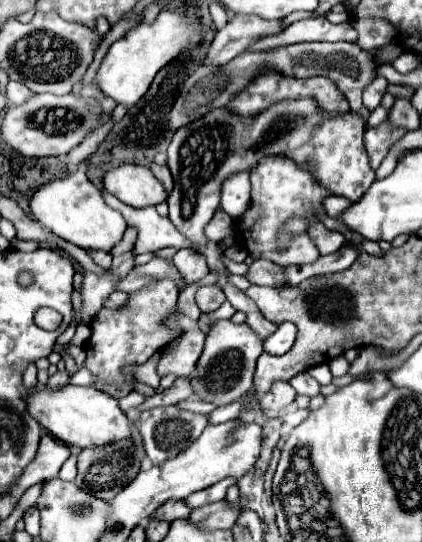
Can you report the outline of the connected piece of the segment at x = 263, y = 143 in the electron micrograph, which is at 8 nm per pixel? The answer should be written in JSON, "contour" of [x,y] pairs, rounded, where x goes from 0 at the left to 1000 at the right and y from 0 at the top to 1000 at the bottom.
{"contour":[[[701,181],[701,185],[668,185],[645,192],[640,199],[621,203],[602,214],[564,214],[540,196],[498,203],[483,218],[460,221],[455,229],[441,229],[412,244],[412,255],[398,269],[398,310],[412,328],[412,351],[398,362],[403,380],[403,406],[408,413],[450,443],[464,443],[469,450],[488,446],[483,417],[507,399],[507,387],[521,376],[521,351],[531,332],[540,332],[555,317],[592,317],[611,299],[630,288],[682,288],[697,303],[730,314],[744,332],[773,347],[791,362],[815,362],[825,369],[853,369],[858,354],[877,347],[891,332],[891,317],[877,306],[867,273],[863,273],[863,240],[867,225],[848,207],[777,207],[749,196],[749,188],[735,181]]]}

